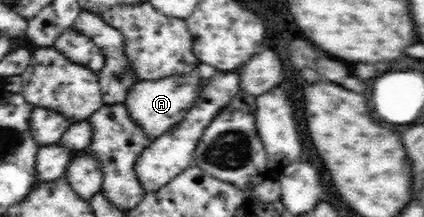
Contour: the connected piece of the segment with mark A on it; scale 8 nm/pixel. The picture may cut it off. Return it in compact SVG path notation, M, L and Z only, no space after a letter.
M198 68L184 76L168 76L162 80L144 80L134 83L127 91L123 105L134 125L144 133L148 141L166 134L187 115L203 90L198 80L202 79Z

